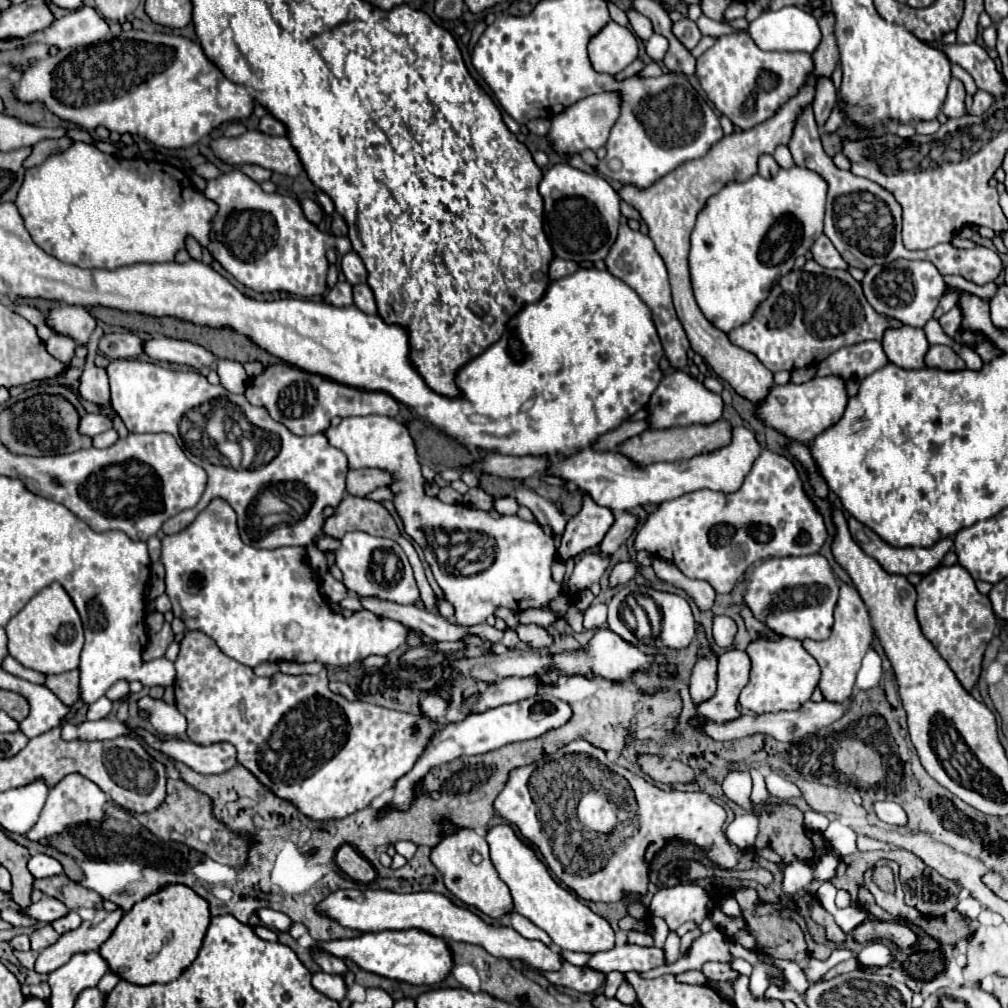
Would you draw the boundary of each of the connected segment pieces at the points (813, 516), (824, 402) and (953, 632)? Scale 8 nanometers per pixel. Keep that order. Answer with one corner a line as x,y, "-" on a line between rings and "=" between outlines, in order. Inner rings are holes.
764,449
752,463
752,469
744,477
744,483
734,493
720,493
712,489
698,489
678,499
664,501
636,531
636,551
646,549
654,557
672,561
686,577
708,581
716,593
730,593
742,573
756,561
768,557
790,557
790,555
812,555
818,553
826,541
826,527
822,515
814,509
814,503
802,489
794,463
778,453
-
736,527
734,535
728,535
=
828,375
828,377
814,377
812,381
802,385
794,385
794,383
776,385
770,391
770,395
756,405
756,409
758,409
758,415
764,419
764,423
776,429
778,433
804,443
812,443
816,435
820,435
824,429
840,421
846,405
848,405
846,379
=
962,565
938,567
930,571
916,585
916,591
918,591
916,613
922,633
930,633
932,645
946,659
946,663
956,673
960,683
966,689
972,689
980,675
984,649
996,633
996,615
988,595
982,595
976,589
974,579

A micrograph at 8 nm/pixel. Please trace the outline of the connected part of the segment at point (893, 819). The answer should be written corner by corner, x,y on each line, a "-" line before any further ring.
874,801
872,803
872,811
876,813
876,817
888,825
898,825
898,827
906,827
906,813
902,811
900,805
892,803
892,801

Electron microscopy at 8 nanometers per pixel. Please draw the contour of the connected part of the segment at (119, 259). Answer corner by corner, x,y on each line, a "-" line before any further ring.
76,141
68,151
56,153
56,155
48,157
42,165
26,171
22,189
20,189
18,199
16,199
16,207
18,207
18,211
24,219
24,225
26,225
28,233
32,235
32,239
36,241
38,247
42,247
48,255
52,255
52,257
56,257
64,263
72,263
72,265
86,267
86,269
118,269
118,267
124,267
124,265
134,265
136,261
172,261
176,251
184,247
184,237
186,235
196,237
196,241
202,247
206,247
208,241
210,241
208,235
210,235
210,229
212,229
212,217
216,215
216,209
218,209
216,203
208,201
204,197
204,193
194,191
194,187
188,181
188,177
184,175
184,171
174,167
174,165
158,163
158,161
142,161
142,159
116,159
108,153
102,153
98,147
86,145
86,143
80,143
80,141

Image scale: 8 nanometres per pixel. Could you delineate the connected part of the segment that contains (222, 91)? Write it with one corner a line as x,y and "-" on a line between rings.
124,31
118,37
110,37
92,45
76,49
60,49
46,59
30,61
22,71
20,83
14,89
14,97
22,103
42,103
44,109
56,117
74,123
82,129
96,129
98,125
120,135
140,135
150,143
164,149
188,147
204,139
222,121
246,119
254,107
254,95
226,79
220,69
208,61
202,47
186,37
170,33
146,33

